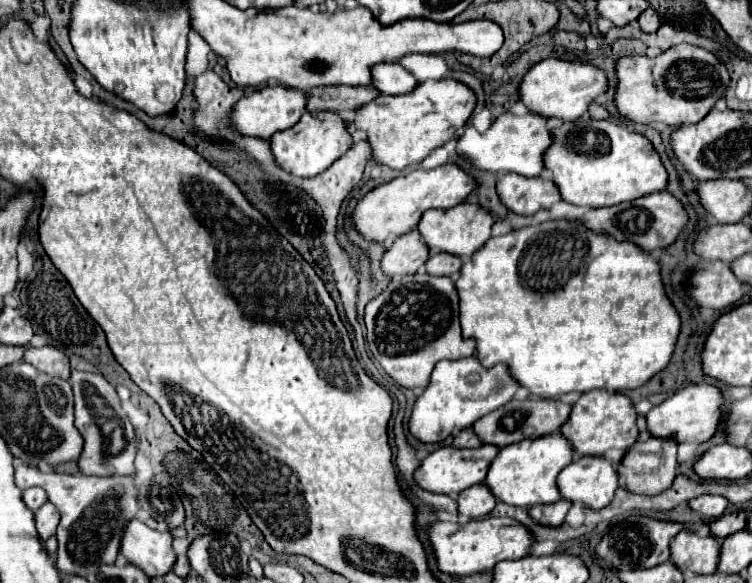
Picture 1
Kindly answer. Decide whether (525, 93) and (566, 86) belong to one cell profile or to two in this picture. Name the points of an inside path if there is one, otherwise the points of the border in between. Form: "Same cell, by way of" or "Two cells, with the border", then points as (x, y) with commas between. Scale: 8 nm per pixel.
Same cell, by way of (546, 86)

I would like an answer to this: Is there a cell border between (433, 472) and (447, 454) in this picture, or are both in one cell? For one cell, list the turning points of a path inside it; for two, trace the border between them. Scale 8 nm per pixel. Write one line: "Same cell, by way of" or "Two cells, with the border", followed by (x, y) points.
Same cell, by way of (430, 466)

